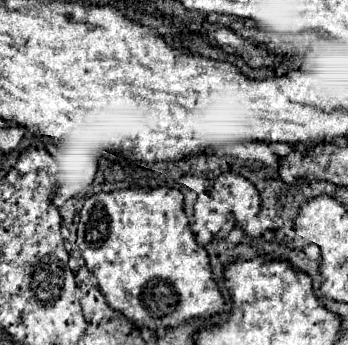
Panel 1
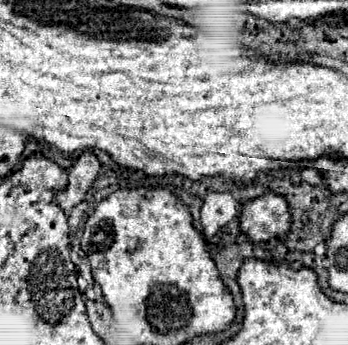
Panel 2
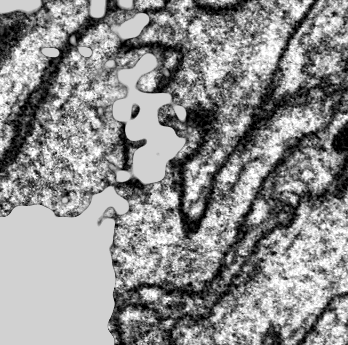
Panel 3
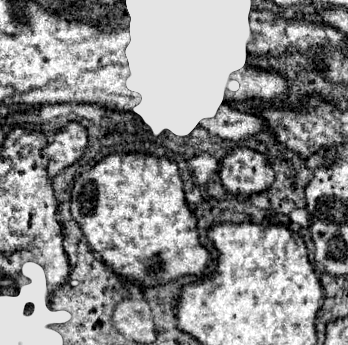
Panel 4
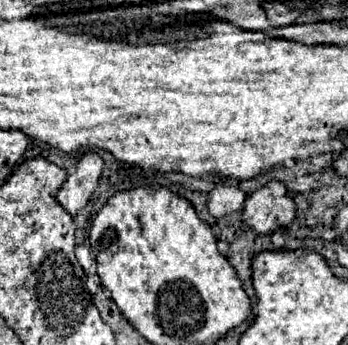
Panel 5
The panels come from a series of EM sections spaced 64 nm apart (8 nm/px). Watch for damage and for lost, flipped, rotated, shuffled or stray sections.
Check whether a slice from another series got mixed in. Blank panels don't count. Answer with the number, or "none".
3

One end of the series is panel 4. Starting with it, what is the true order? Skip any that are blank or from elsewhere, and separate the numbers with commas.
4, 1, 2, 5

